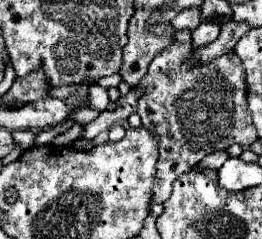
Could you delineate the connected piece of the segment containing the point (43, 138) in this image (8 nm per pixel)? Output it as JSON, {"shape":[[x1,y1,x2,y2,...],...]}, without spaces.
{"shape":[[67,121,64,123,57,124,55,127,47,128,45,130,41,131,36,136,33,146,37,147,37,146,51,144,57,135,64,133,73,125,74,125,74,123,72,121]]}

